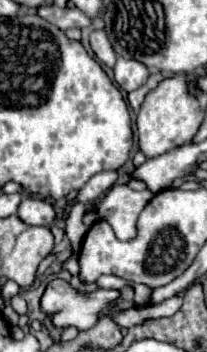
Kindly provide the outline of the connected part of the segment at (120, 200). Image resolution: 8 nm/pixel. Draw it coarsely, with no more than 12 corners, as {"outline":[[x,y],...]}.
{"outline":[[114,184],[98,214],[120,240],[136,236],[136,220],[152,192]]}

